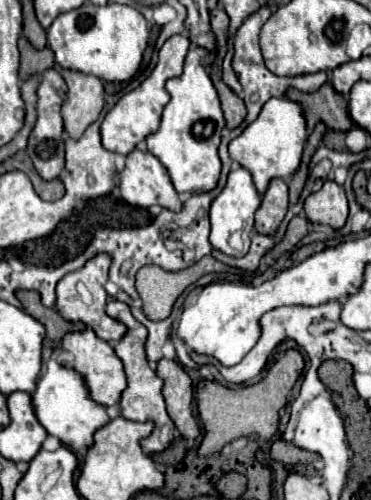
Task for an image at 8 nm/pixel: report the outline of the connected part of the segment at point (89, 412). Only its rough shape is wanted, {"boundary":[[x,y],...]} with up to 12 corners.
{"boundary":[[50,355],[32,395],[48,435],[90,449],[110,421],[86,379]]}

